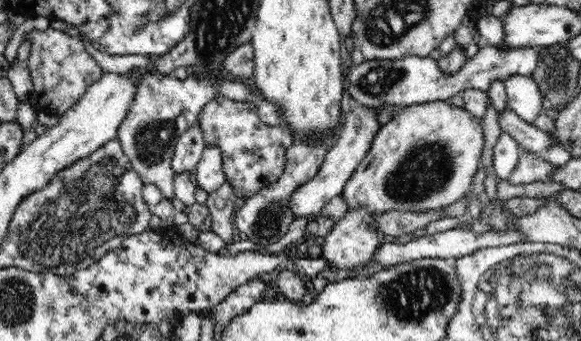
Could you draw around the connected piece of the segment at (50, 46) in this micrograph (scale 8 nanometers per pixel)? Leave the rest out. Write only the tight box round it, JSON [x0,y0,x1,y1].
[22,27,104,116]

